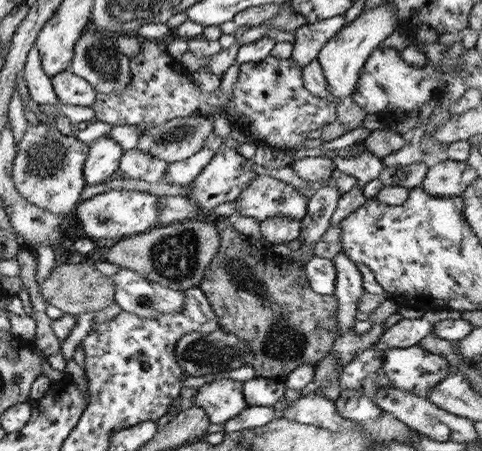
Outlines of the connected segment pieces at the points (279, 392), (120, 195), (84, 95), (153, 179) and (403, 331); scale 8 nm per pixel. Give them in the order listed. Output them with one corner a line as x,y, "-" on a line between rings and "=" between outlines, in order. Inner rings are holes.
257,376
243,382
242,394
248,406
273,407
284,395
282,380
=
110,190
90,200
82,200
74,208
73,220
77,220
84,232
93,240
120,238
156,228
160,218
160,198
136,190
=
66,70
52,78
55,95
62,104
91,106
98,94
97,90
85,79
=
136,147
132,150
124,150
119,169
128,179
158,184
164,182
164,174
166,174
168,166
170,164
154,158
150,154
144,154
=
436,310
424,313
421,318
402,319
379,336
375,342
375,348
378,350
410,348
431,334
434,324
451,316
457,316
457,314

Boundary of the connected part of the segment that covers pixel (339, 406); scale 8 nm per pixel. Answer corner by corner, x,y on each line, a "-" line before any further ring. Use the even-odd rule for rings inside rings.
341,389
333,403
340,417
348,421
376,422
376,418
384,414
382,408
378,408
370,398
357,390

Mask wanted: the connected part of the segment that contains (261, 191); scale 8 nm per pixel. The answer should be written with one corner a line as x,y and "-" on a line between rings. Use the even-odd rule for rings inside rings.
258,175
245,189
236,198
240,216
258,220
274,216
302,220
306,216
309,198
300,194
294,185

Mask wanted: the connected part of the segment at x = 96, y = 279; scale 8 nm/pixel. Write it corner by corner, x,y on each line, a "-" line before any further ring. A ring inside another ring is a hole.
82,262
80,264
64,264
52,270
50,277
44,280
42,286
39,287
39,292
48,304
60,308
64,313
79,315
84,312
98,313
114,304
116,286
112,282
112,277
98,272
92,263

